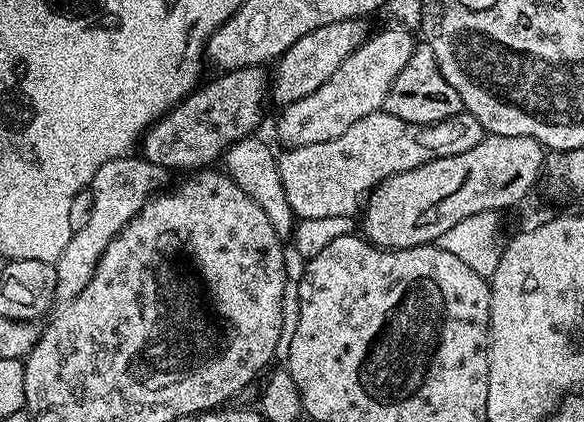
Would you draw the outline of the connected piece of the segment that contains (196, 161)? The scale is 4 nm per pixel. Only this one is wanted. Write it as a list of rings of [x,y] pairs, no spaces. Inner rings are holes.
[[[262,65],[220,72],[211,82],[200,84],[184,101],[179,101],[146,130],[141,138],[141,155],[154,165],[169,171],[198,171],[216,164],[239,140],[256,132],[263,117],[263,100],[269,97],[269,73]]]

